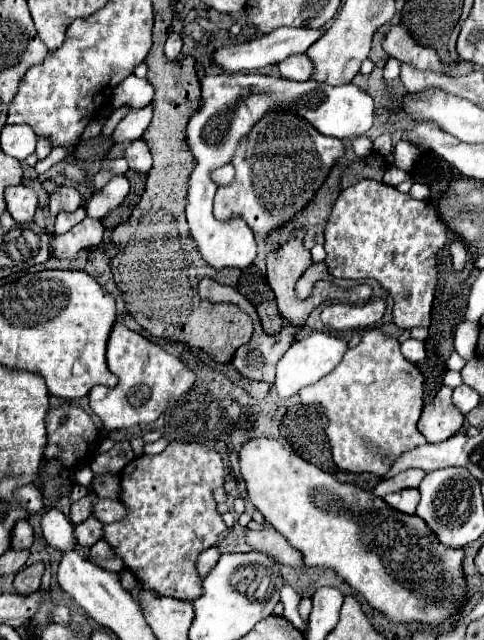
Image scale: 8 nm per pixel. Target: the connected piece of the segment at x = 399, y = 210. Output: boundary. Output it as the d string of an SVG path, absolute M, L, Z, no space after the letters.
M359 180L345 188L325 226L327 266L335 278L365 280L375 278L395 298L393 322L407 330L415 326L429 328L433 294L437 286L437 254L447 244L447 226L429 202L415 200L397 188Z

